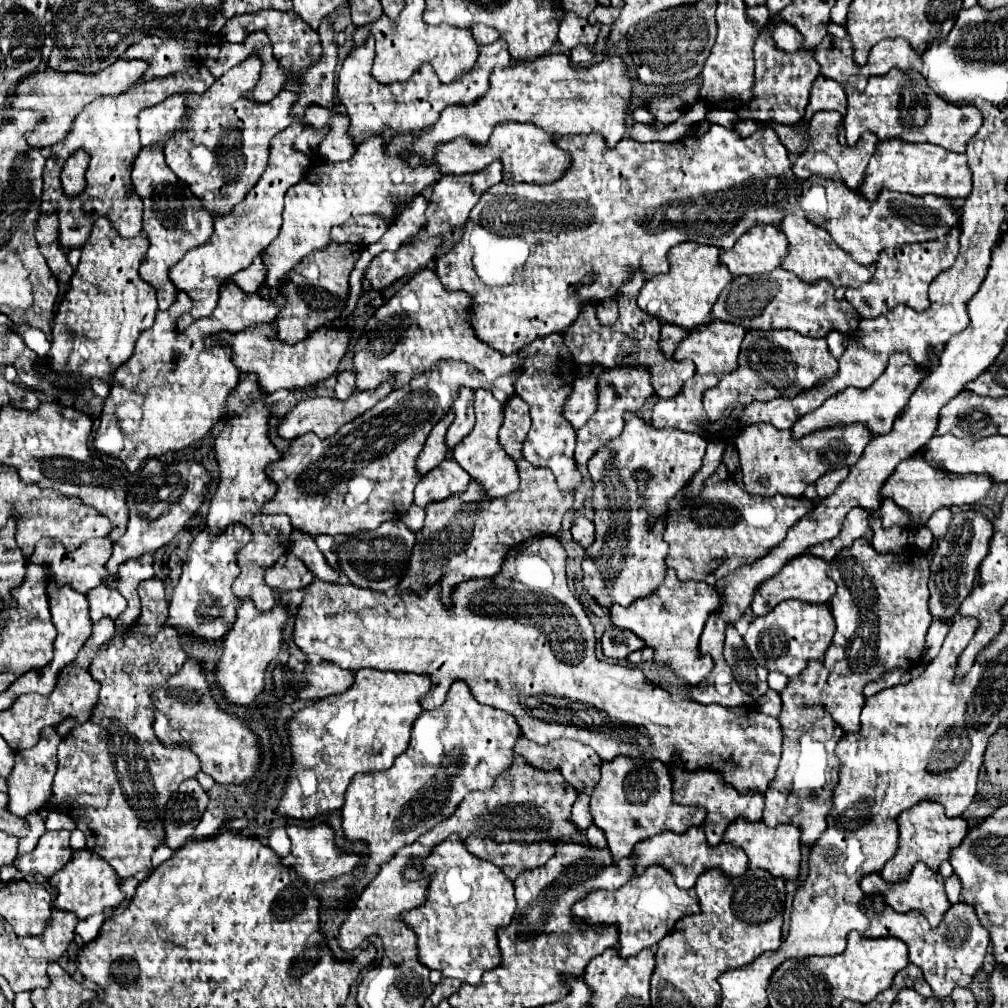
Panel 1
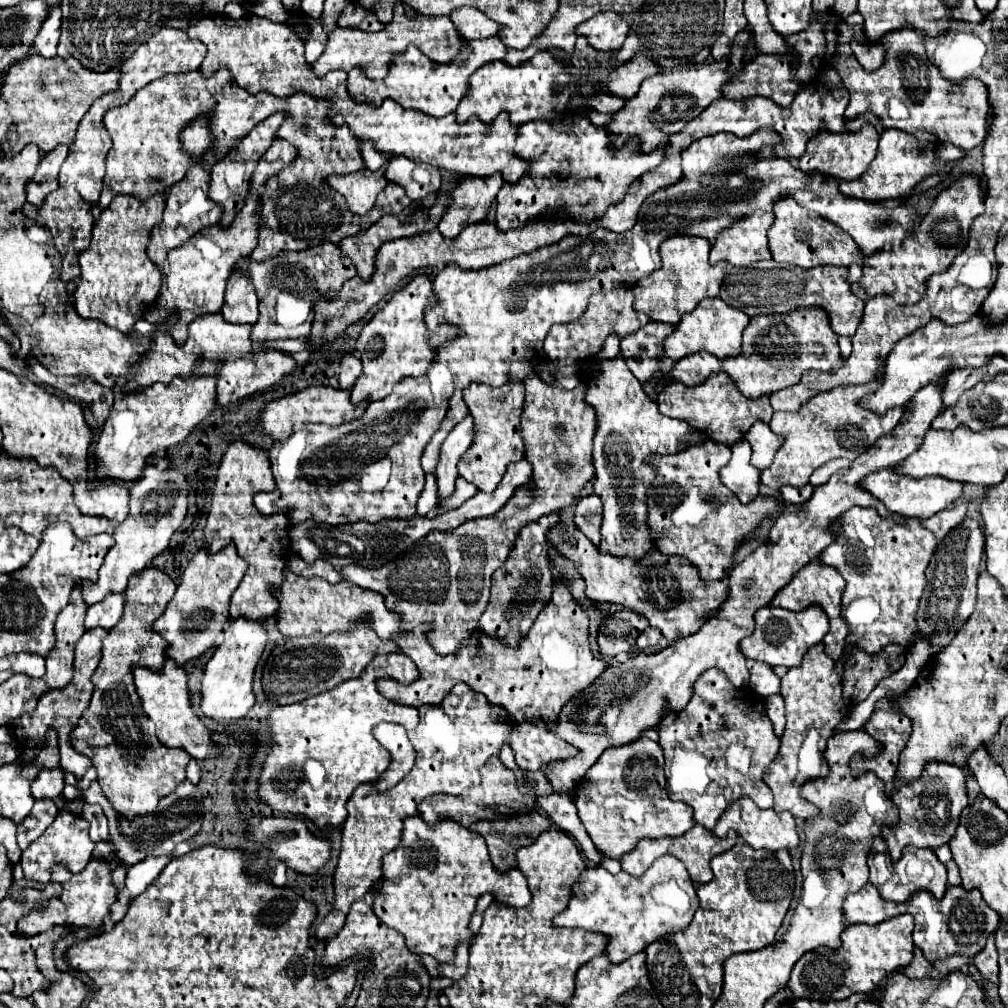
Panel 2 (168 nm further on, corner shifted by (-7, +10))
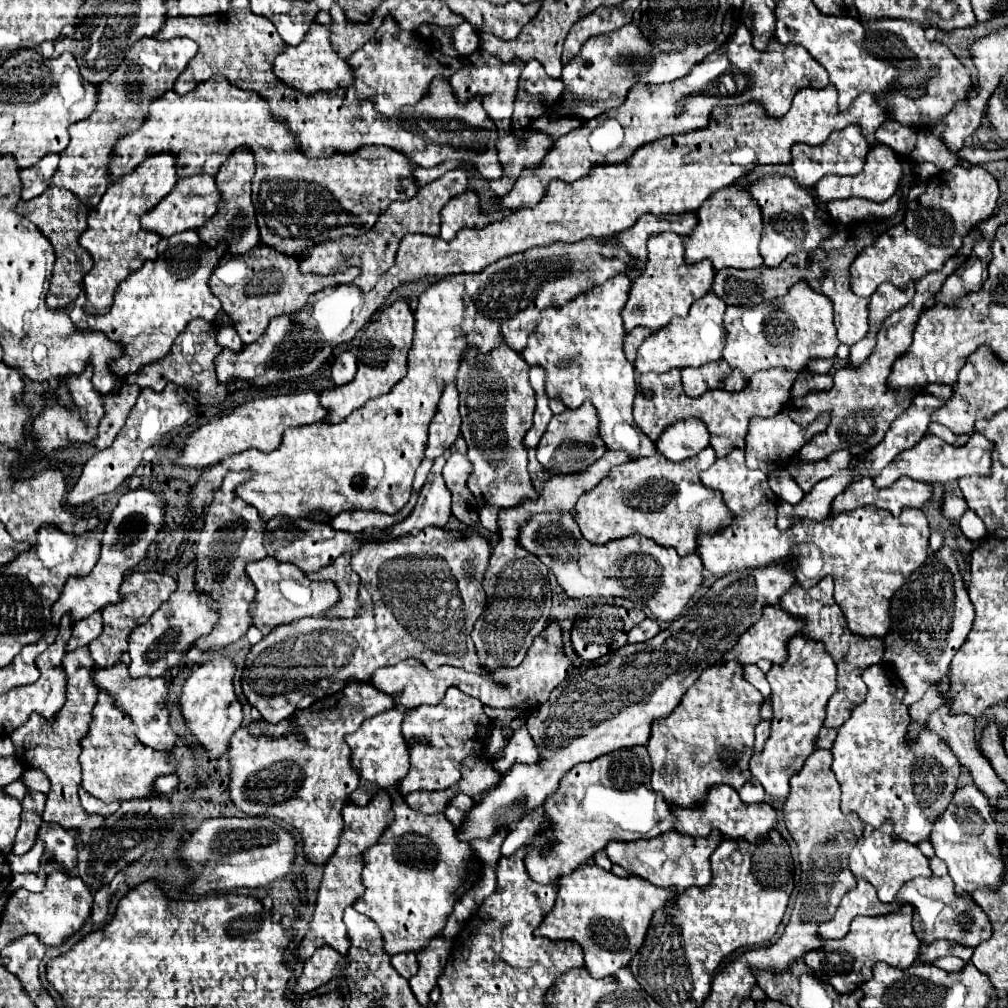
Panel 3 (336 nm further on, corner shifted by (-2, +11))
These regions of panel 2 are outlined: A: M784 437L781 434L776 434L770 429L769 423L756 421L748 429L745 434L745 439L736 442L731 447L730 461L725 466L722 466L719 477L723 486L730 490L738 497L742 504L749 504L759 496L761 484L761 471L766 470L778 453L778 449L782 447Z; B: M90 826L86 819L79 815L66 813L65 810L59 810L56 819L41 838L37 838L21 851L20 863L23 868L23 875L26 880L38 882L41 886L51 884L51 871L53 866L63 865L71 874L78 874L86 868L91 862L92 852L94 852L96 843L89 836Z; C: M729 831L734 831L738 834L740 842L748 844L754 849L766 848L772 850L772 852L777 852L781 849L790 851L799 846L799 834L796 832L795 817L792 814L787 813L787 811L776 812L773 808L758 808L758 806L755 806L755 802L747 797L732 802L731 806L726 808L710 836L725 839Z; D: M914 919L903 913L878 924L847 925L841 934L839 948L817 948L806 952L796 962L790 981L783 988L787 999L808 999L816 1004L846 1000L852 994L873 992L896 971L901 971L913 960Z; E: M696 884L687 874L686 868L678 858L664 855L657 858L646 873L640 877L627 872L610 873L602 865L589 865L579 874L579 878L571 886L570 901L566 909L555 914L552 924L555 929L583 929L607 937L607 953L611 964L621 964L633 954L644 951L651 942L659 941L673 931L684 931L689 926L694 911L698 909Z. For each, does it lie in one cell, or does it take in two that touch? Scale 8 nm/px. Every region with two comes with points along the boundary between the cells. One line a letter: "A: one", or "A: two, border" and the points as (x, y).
A: two, border (744, 439), (749, 443), (750, 447), (749, 460), (760, 471)
B: one
C: one
D: one
E: one

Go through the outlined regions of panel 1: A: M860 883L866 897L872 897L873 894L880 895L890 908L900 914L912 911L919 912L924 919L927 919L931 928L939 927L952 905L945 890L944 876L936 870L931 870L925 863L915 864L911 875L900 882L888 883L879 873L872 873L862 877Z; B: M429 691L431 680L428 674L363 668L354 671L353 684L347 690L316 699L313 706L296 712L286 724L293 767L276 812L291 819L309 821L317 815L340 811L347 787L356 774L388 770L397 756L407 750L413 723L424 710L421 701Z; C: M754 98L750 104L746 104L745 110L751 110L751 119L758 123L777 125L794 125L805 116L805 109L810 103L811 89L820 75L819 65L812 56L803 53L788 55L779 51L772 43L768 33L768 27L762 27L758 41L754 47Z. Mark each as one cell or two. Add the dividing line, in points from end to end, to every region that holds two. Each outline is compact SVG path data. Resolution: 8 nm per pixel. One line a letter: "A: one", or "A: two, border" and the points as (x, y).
A: one
B: one
C: one

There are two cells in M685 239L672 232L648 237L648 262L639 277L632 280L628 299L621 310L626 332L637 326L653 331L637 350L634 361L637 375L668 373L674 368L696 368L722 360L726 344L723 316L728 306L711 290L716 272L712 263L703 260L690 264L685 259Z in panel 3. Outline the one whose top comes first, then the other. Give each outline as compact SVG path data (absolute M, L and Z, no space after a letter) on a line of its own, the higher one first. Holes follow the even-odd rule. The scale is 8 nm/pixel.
M662 232L648 237L648 262L639 277L632 280L628 299L621 310L626 332L643 326L657 332L675 317L686 317L694 301L709 293L715 278L715 268L708 260L690 264L685 259L686 237L672 232Z
M712 290L701 299L694 301L686 317L675 317L667 326L653 332L637 350L634 367L637 375L646 373L668 373L670 369L684 367L699 367L712 361L722 360L722 349L726 344L724 327L727 304Z

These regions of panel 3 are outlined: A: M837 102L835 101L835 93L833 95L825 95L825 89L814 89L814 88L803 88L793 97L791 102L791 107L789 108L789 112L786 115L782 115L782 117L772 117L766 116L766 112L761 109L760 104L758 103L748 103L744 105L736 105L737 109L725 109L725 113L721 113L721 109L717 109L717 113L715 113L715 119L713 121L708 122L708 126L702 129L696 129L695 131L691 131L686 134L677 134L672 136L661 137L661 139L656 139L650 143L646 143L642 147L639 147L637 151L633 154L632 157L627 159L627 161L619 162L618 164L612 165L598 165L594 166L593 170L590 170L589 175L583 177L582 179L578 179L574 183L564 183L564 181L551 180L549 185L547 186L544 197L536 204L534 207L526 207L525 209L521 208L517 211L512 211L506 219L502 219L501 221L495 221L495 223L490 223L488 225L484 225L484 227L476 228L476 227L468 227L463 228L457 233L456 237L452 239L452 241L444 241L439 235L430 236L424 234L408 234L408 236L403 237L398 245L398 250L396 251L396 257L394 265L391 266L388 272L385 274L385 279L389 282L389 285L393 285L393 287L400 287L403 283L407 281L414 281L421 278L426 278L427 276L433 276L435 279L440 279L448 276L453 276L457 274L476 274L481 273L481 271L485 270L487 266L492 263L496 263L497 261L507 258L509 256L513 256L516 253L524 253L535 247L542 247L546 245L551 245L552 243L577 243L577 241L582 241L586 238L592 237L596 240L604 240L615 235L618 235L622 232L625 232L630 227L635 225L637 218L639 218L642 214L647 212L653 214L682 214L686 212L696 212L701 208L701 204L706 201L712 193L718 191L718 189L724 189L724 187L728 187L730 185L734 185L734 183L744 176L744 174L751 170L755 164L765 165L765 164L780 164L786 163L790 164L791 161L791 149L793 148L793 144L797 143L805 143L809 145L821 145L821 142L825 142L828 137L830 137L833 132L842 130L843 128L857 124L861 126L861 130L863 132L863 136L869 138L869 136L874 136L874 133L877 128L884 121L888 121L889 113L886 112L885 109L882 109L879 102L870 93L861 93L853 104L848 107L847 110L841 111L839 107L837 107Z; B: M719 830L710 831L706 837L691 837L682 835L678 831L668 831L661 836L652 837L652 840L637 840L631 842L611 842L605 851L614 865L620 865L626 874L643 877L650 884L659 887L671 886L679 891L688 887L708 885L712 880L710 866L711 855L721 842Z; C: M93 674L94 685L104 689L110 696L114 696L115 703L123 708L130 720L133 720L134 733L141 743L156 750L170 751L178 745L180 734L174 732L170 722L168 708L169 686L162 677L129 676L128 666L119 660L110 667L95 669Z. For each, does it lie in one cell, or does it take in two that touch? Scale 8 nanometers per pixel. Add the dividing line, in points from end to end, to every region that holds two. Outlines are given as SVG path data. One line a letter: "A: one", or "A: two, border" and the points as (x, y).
A: one
B: one
C: one

